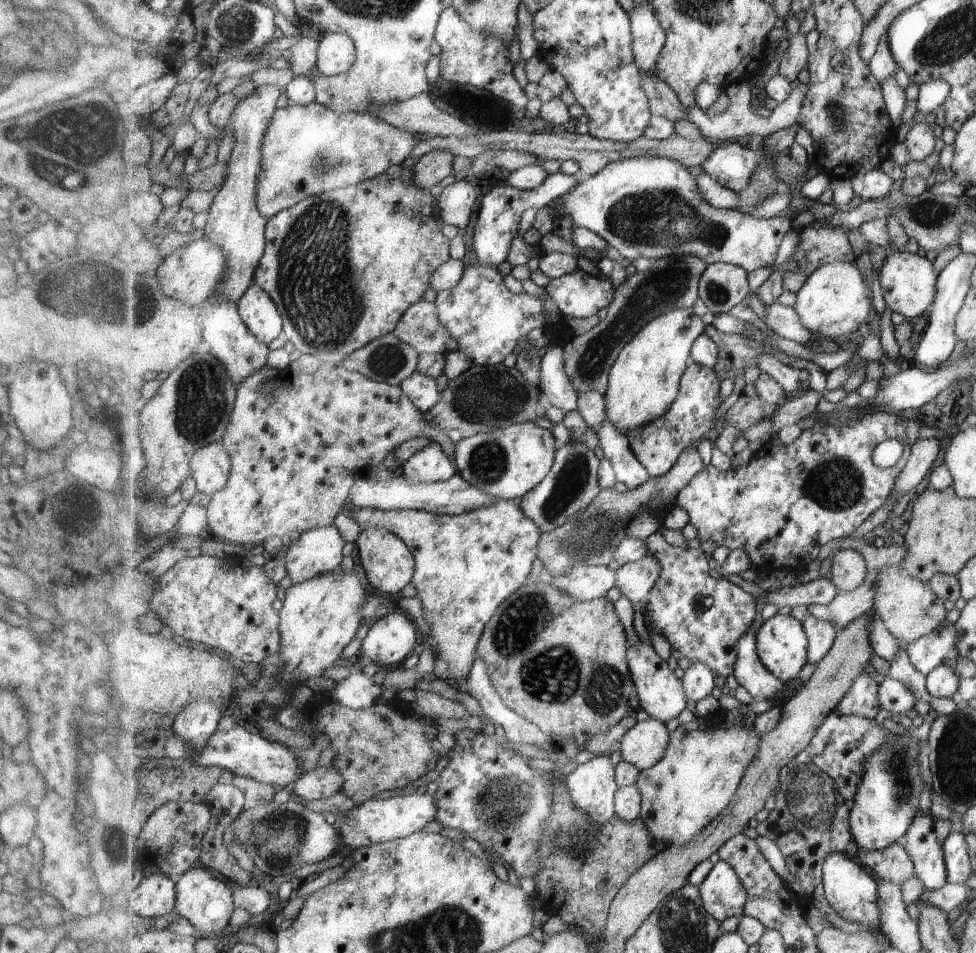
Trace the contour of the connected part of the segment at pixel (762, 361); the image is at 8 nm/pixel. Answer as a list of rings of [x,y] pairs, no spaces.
[[[765,352],[760,356],[758,367],[763,373],[770,374],[785,389],[788,397],[795,392],[800,392],[801,396],[810,390],[807,370],[793,368]]]

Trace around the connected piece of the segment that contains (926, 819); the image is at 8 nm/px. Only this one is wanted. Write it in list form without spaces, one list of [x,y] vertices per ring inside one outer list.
[[[919,810],[904,836],[903,846],[912,858],[917,878],[925,889],[937,890],[948,882],[944,842],[951,833],[951,820],[935,820],[929,811]]]

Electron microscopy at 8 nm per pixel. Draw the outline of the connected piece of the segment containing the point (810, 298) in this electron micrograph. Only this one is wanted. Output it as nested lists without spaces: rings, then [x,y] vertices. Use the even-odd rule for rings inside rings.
[[[837,261],[818,268],[797,291],[795,310],[802,323],[815,335],[828,339],[847,336],[869,322],[871,290],[855,263]]]

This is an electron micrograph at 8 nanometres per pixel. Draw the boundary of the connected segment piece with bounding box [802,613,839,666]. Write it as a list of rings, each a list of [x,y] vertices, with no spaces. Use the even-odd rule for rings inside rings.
[[[809,613],[802,623],[810,640],[808,662],[816,666],[829,654],[837,638],[839,628],[832,622],[819,620]]]

